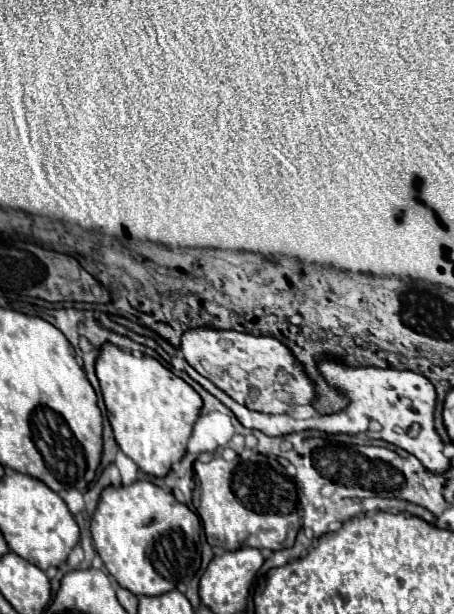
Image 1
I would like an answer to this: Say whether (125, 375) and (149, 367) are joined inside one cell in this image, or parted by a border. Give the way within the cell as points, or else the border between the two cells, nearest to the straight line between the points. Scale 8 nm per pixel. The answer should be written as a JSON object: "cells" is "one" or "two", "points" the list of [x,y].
{"cells":"one","points":[[139,379]]}

